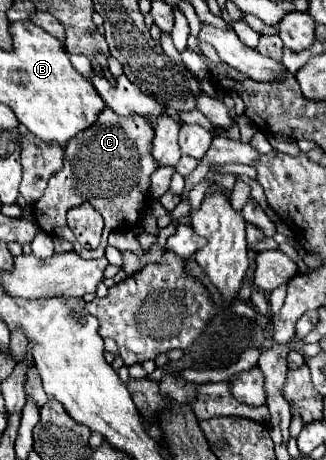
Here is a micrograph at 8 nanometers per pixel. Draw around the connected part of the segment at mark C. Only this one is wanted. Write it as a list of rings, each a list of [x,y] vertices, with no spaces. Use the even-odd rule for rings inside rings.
[[[108,107],[98,115],[98,121],[78,133],[70,143],[64,147],[64,167],[56,175],[50,177],[48,187],[44,191],[44,197],[34,205],[34,219],[42,231],[48,235],[64,237],[70,241],[68,235],[68,225],[66,225],[66,211],[70,207],[76,207],[84,201],[88,201],[102,217],[104,217],[104,231],[102,231],[102,243],[100,247],[106,247],[108,235],[118,229],[118,227],[134,227],[140,217],[140,207],[144,205],[148,197],[148,187],[150,187],[150,175],[158,169],[158,163],[152,159],[150,149],[152,149],[152,139],[154,139],[154,127],[140,115],[134,117],[120,117]]]

